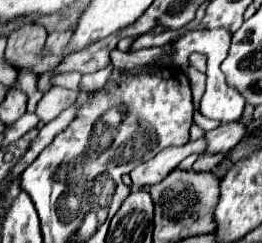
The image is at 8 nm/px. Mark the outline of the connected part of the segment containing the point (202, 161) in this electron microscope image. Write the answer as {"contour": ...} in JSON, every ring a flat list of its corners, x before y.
{"contour":[[225,154,206,155,199,158,193,165,193,168,197,172,211,171,219,165,225,157]]}

